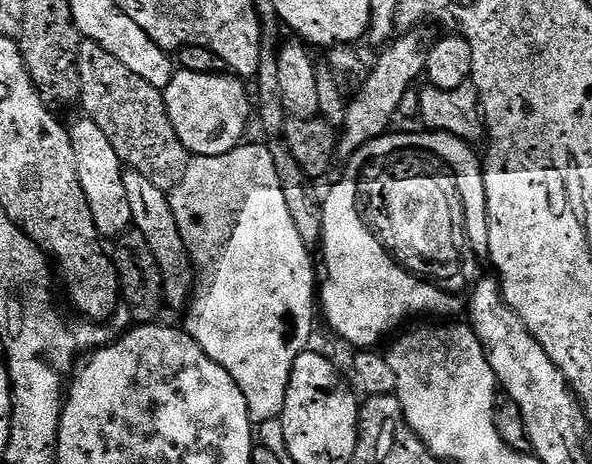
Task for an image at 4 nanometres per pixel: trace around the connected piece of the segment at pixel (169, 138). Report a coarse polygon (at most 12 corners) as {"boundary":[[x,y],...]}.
{"boundary":[[80,42],[80,107],[170,193],[191,154],[163,92]]}

